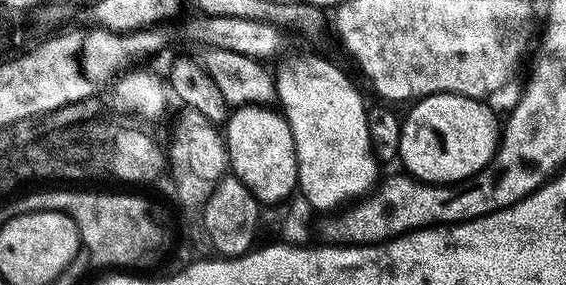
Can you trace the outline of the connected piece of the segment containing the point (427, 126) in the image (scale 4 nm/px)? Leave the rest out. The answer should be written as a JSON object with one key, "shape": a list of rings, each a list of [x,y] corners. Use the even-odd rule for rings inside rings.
{"shape":[[[429,94],[426,98],[416,99],[408,107],[409,115],[403,118],[401,139],[399,140],[399,162],[404,169],[418,182],[462,182],[465,178],[477,174],[487,166],[497,152],[499,141],[499,118],[493,115],[493,110],[482,99],[468,98],[458,94]]]}

